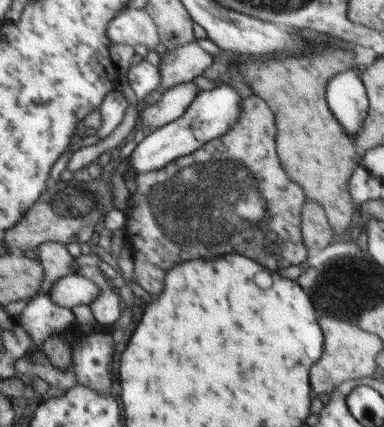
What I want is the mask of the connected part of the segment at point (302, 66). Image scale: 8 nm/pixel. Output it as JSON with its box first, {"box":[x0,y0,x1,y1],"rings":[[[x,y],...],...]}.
{"box":[240,44,362,236],"rings":[[[320,44],[314,52],[306,52],[302,56],[284,56],[284,58],[268,58],[268,60],[246,60],[240,64],[240,72],[250,84],[250,88],[268,102],[270,110],[276,118],[276,153],[288,178],[298,184],[307,200],[312,200],[324,210],[333,236],[341,236],[350,231],[350,223],[354,212],[359,210],[354,196],[348,192],[348,180],[358,168],[362,153],[356,148],[353,138],[340,126],[336,116],[332,114],[326,100],[326,84],[340,72],[353,68],[355,52],[352,48],[336,46],[336,44]]]}

